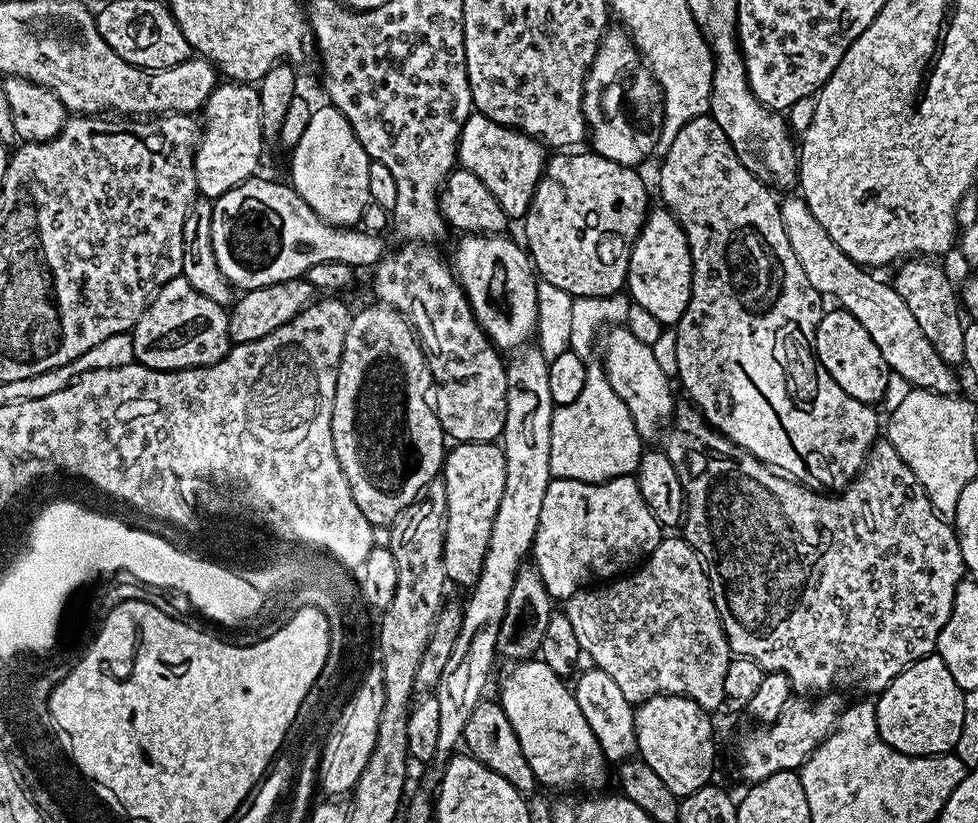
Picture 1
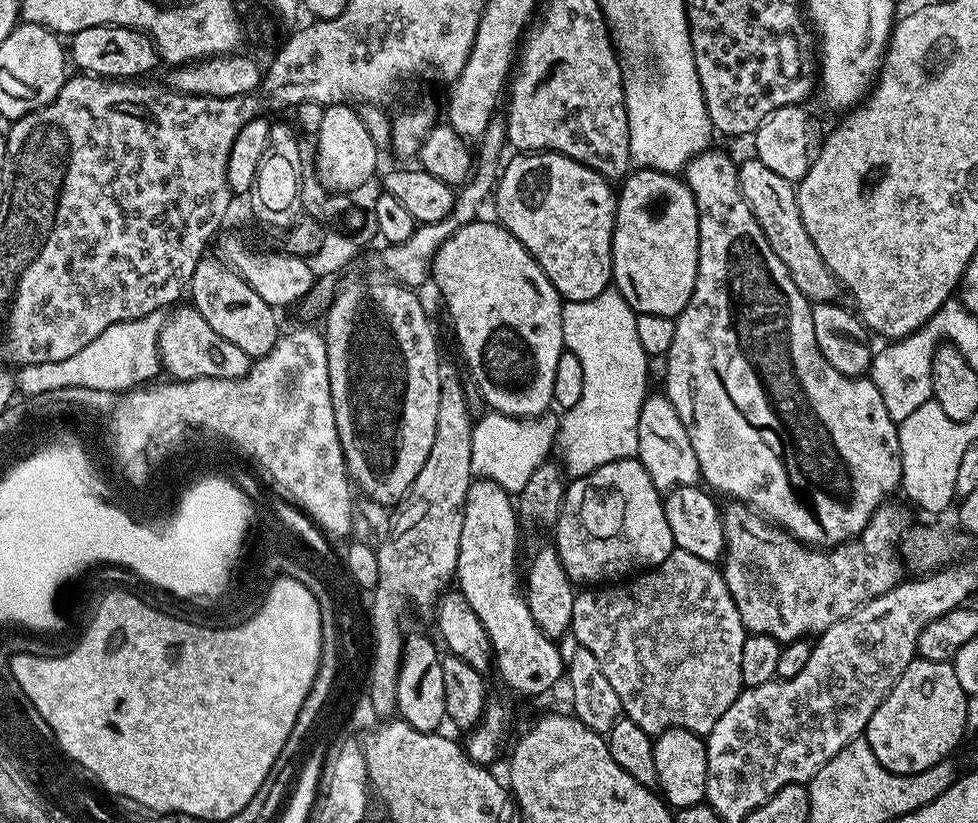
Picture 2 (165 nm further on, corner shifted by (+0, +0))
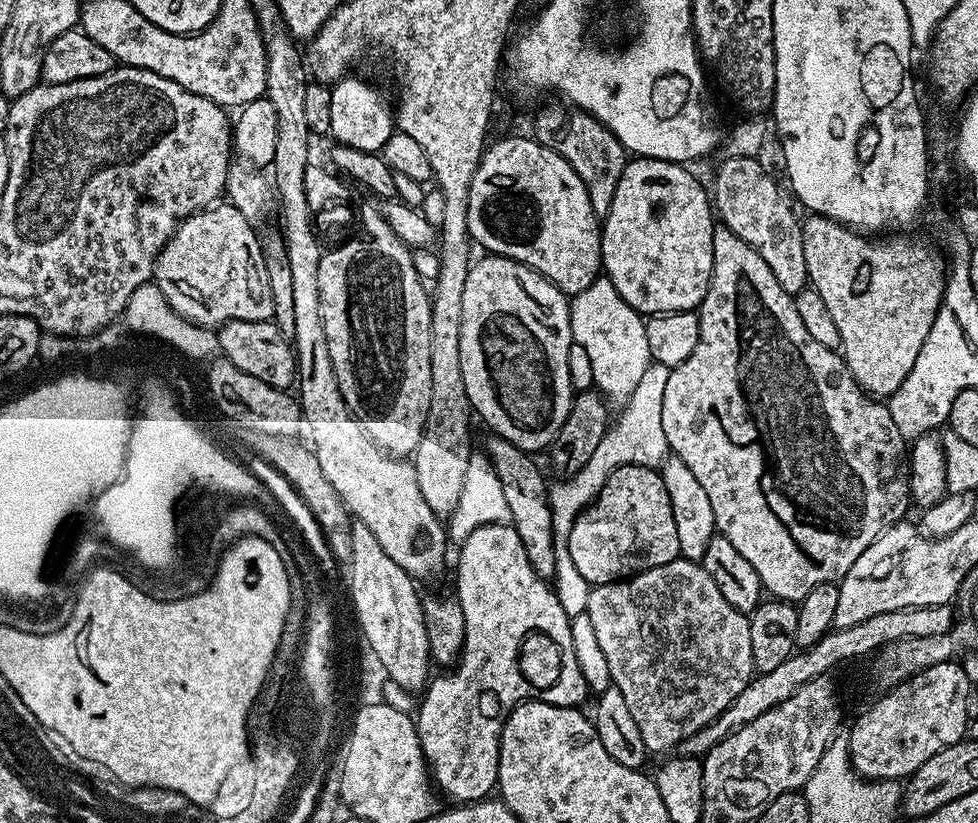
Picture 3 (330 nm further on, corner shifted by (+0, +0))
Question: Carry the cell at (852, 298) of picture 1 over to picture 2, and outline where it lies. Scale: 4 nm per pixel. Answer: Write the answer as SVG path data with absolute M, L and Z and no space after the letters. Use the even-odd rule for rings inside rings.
M750 158L739 165L740 189L754 214L758 218L758 226L762 226L762 234L766 234L766 242L770 242L770 250L782 258L786 270L790 270L790 278L798 290L809 302L832 302L837 299L838 281L831 270L822 262L822 254L818 254L818 246L810 242L810 234L806 234L806 226L802 226L802 214L798 214L798 198L794 184L774 173L756 158Z

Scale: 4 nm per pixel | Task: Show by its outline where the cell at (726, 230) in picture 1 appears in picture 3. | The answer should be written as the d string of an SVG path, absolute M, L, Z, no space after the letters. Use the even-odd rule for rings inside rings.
M716 226L712 233L714 262L704 301L698 309L698 346L694 346L694 354L690 354L686 362L669 371L666 394L662 394L662 430L671 455L686 462L686 466L690 466L690 474L694 474L702 490L706 490L706 498L710 498L710 507L714 510L717 533L725 536L730 546L735 546L738 554L754 566L763 591L777 600L799 602L810 594L810 590L814 590L814 586L843 580L850 566L858 562L862 550L870 547L891 524L901 523L907 517L904 515L910 509L910 460L906 455L906 442L902 434L898 434L894 418L890 418L887 403L860 389L843 355L826 346L818 346L818 342L810 338L802 323L802 314L798 314L793 293L778 286L778 278L774 278L770 266L766 266L757 252L728 228Z

